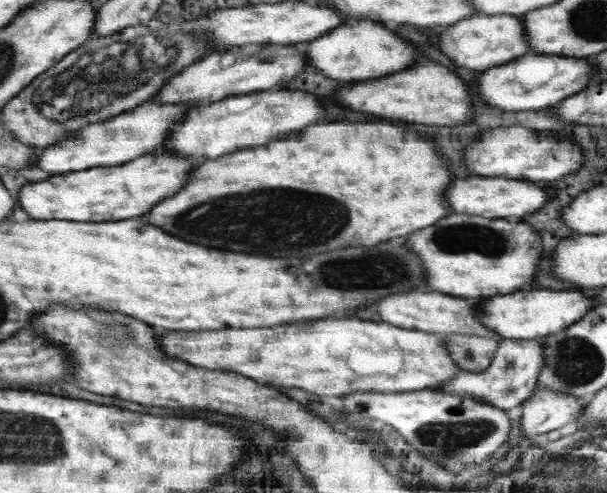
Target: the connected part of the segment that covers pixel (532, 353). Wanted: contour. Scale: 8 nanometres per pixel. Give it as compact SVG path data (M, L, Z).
M502 339L491 364L484 371L474 373L473 371L461 370L461 373L455 379L449 379L445 385L430 387L430 389L458 394L460 397L472 397L472 399L478 399L486 405L498 407L504 412L512 412L514 408L527 401L537 388L539 373L542 372L543 365L545 365L543 358L545 349L542 340L544 339Z

